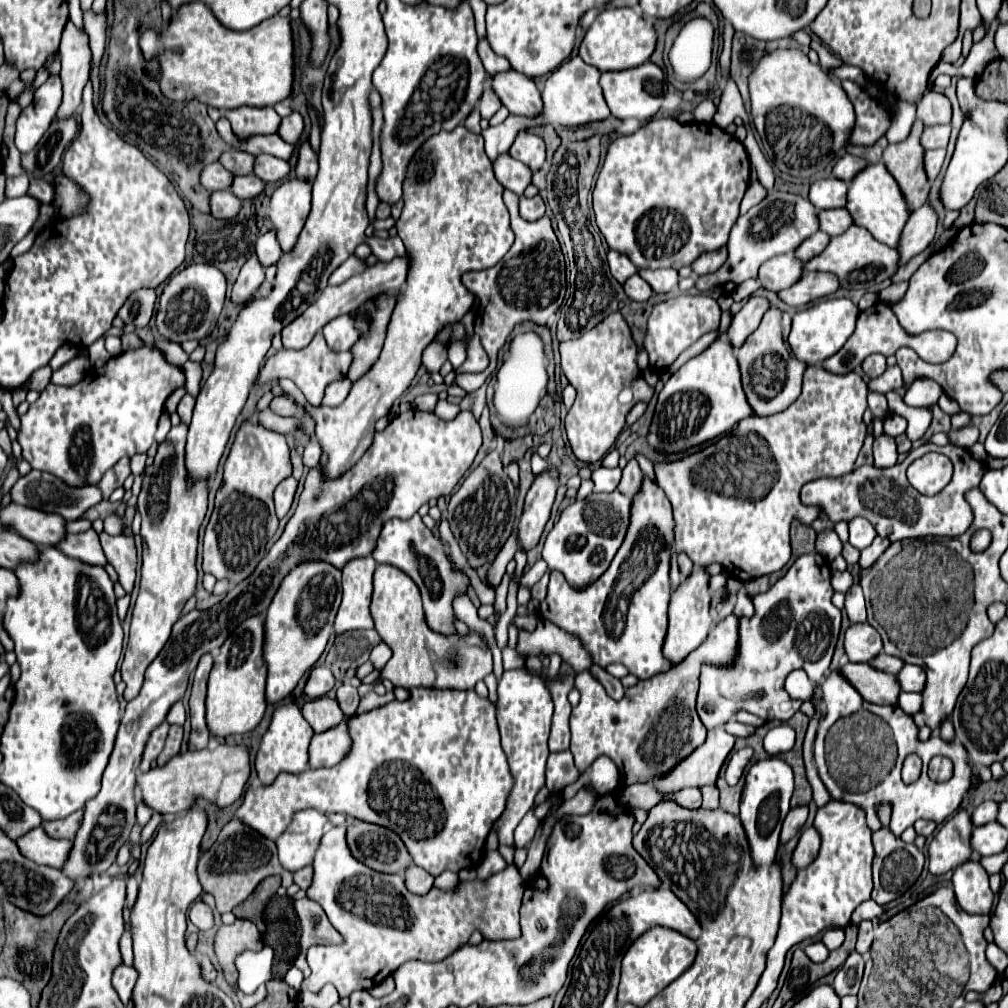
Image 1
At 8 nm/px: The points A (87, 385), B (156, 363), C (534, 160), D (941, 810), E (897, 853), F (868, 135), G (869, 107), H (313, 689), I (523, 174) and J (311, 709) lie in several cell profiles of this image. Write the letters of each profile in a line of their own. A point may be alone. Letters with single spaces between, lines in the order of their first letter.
A B
C
D
E
F G
H
I
J

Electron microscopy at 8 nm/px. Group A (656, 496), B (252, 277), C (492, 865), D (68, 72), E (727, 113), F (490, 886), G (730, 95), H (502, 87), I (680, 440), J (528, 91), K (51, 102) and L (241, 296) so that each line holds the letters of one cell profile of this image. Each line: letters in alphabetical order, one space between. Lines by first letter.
A
B L
C
D
E G
F
H J
I
K

